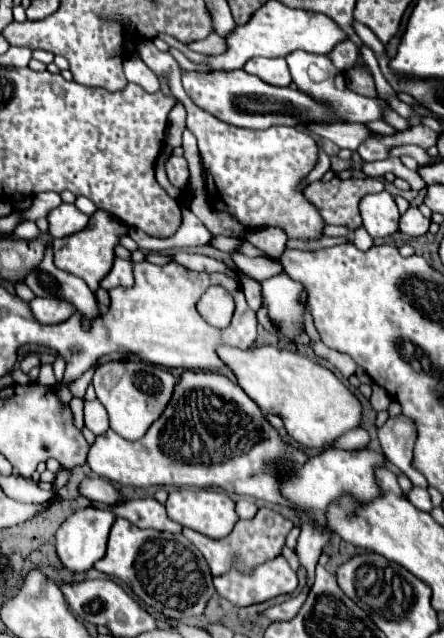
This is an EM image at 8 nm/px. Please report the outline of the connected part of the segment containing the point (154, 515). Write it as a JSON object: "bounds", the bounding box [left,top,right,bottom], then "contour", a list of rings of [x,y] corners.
{"bounds":[110,497,182,533],"contour":[[[154,497],[126,501],[120,505],[110,507],[112,513],[132,521],[140,529],[156,529],[156,531],[168,531],[168,533],[182,533],[182,527],[172,521],[166,515],[166,509],[162,503],[158,503]]]}

